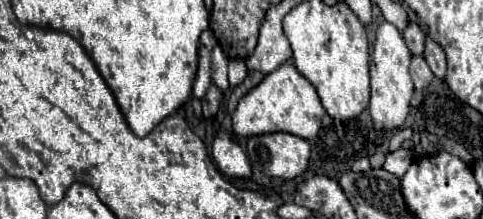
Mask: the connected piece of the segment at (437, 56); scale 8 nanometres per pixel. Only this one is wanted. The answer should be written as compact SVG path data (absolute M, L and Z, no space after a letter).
M426 36L426 42L424 42L424 58L426 58L426 62L428 62L428 66L430 66L430 70L434 72L434 76L436 78L444 78L446 76L446 54L444 54L444 50L442 50L442 46L438 44L438 42L434 42L432 38L428 38Z

